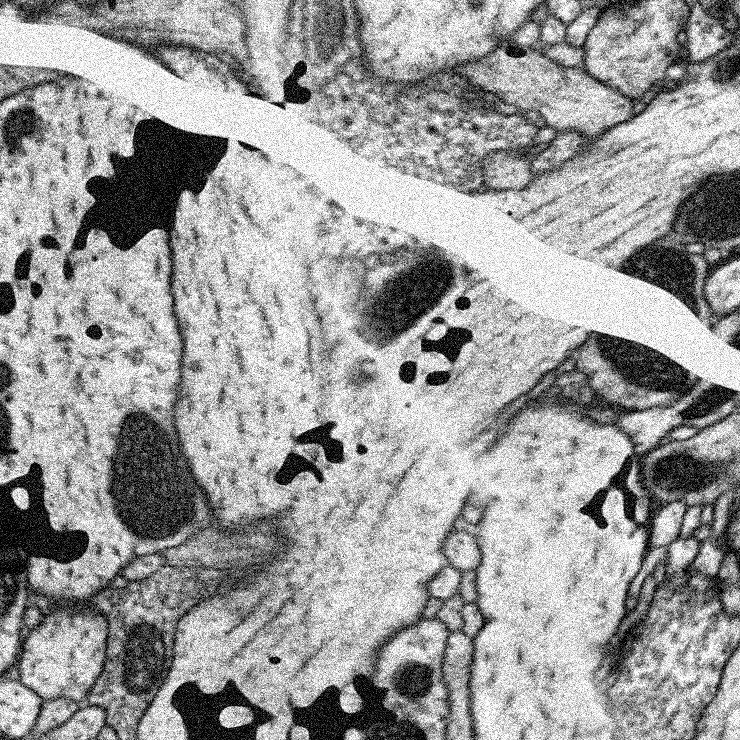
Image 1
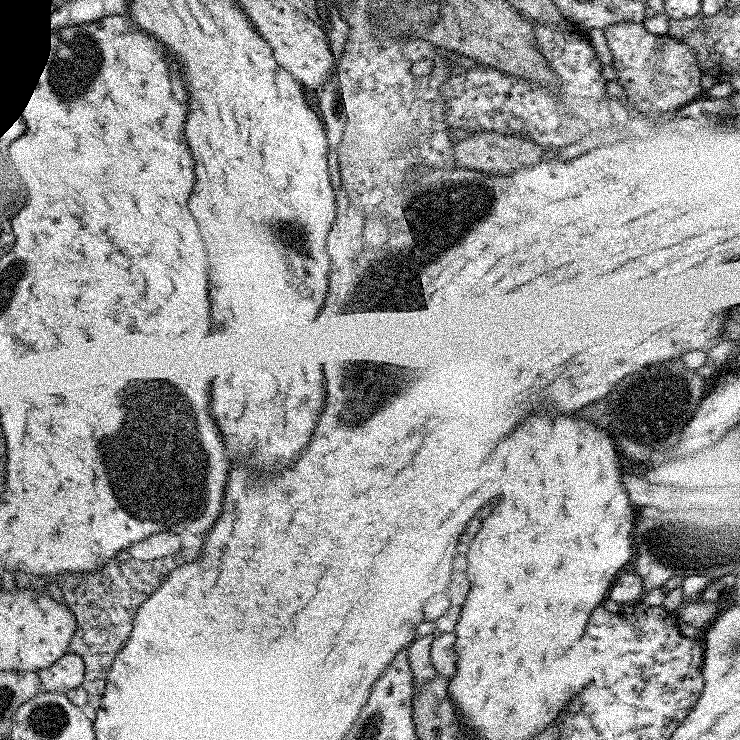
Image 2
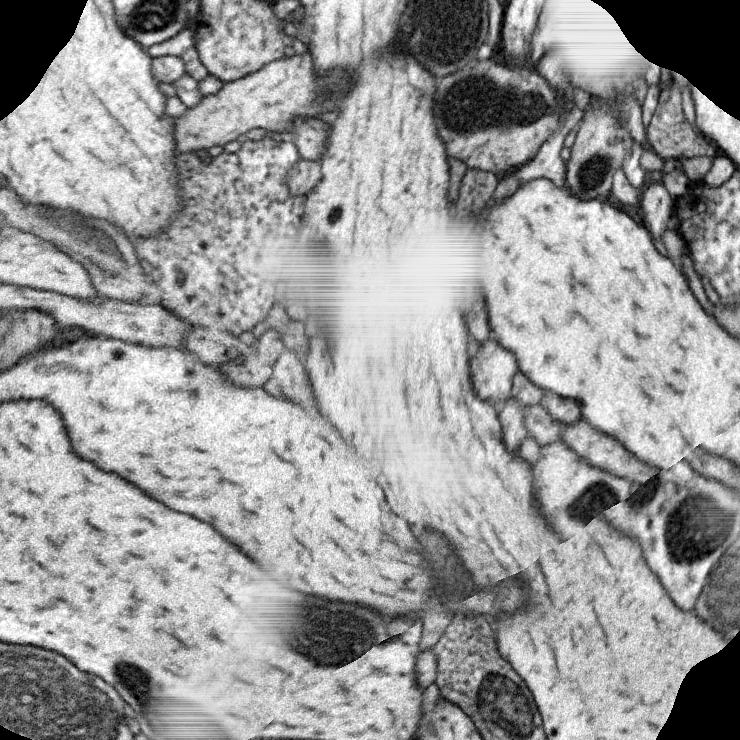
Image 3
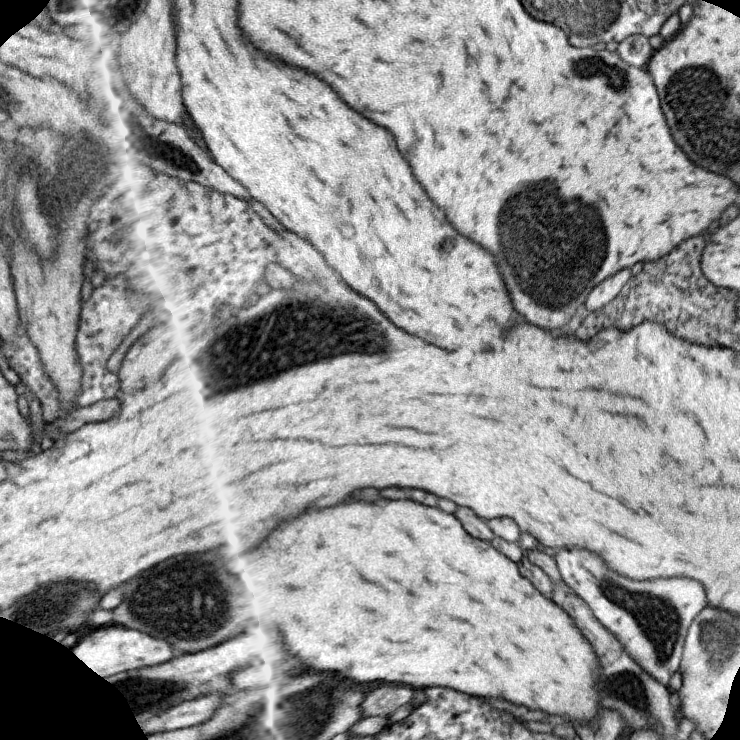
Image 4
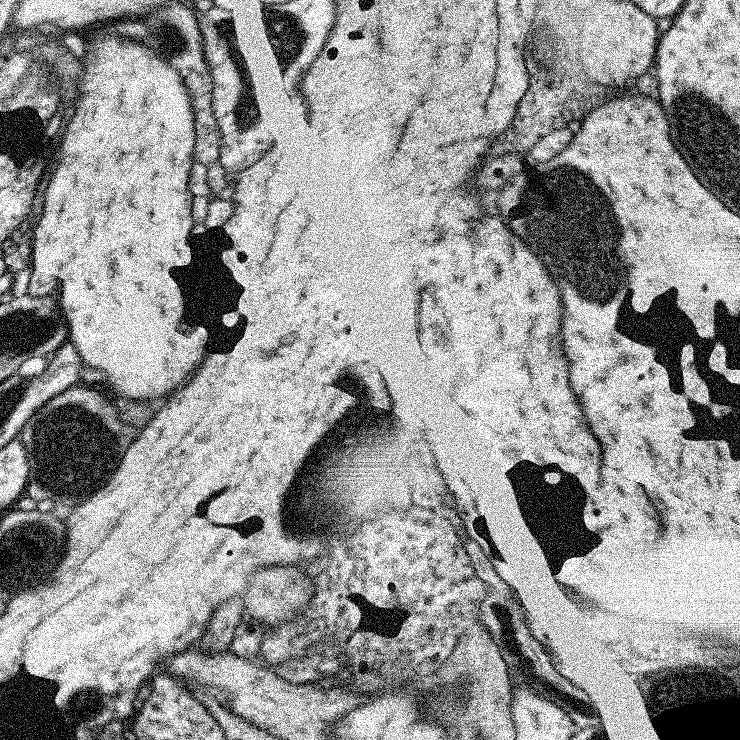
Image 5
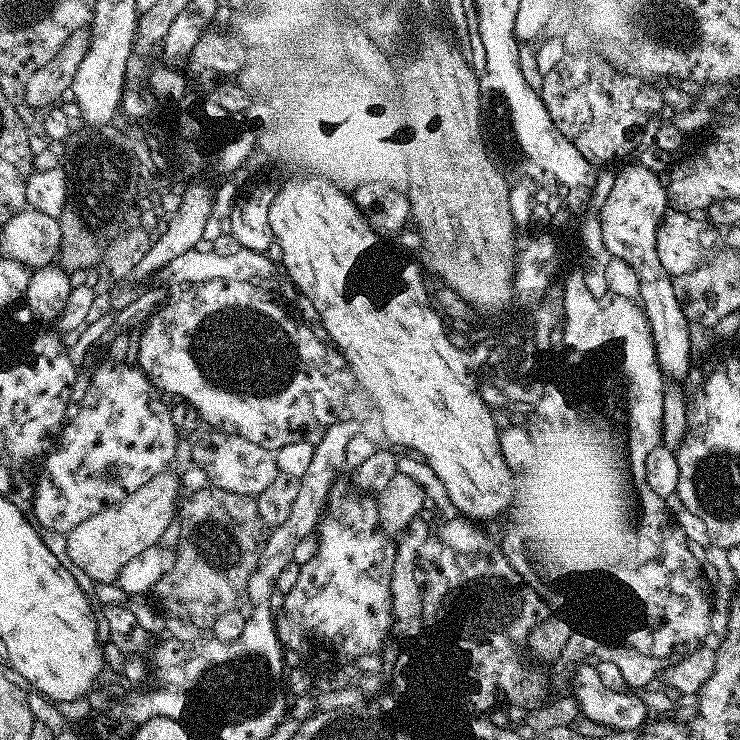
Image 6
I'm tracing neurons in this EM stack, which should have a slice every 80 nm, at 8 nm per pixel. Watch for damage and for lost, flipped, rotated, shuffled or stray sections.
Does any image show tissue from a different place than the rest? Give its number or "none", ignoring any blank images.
6

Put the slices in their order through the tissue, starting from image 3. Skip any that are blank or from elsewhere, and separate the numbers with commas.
3, 1, 5, 4, 2

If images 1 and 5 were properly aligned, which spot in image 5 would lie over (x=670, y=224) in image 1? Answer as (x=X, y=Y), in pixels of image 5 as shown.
(x=79, y=527)

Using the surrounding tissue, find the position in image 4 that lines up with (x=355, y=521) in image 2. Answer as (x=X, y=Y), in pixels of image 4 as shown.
(x=469, y=410)

